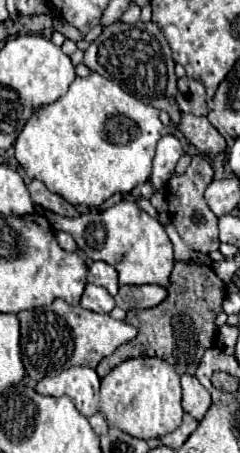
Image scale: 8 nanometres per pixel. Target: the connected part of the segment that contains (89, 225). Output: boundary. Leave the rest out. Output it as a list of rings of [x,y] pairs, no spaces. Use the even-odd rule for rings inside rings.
[[[122,199],[106,211],[82,213],[74,219],[58,217],[50,211],[46,211],[46,217],[50,219],[50,223],[54,223],[56,231],[70,233],[78,247],[86,253],[86,257],[90,257],[92,261],[110,263],[118,271],[120,285],[170,285],[170,271],[174,267],[172,243],[158,219],[142,211],[136,201]]]

